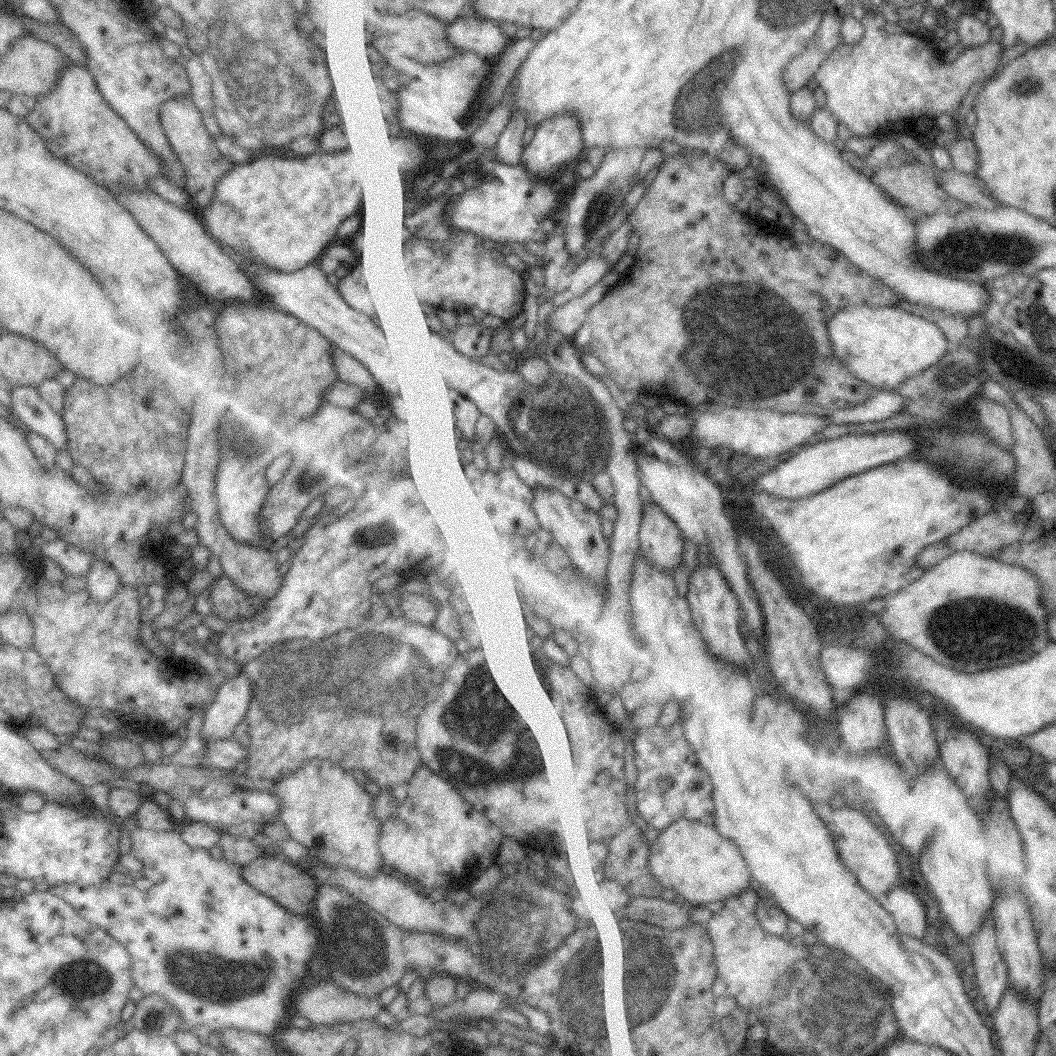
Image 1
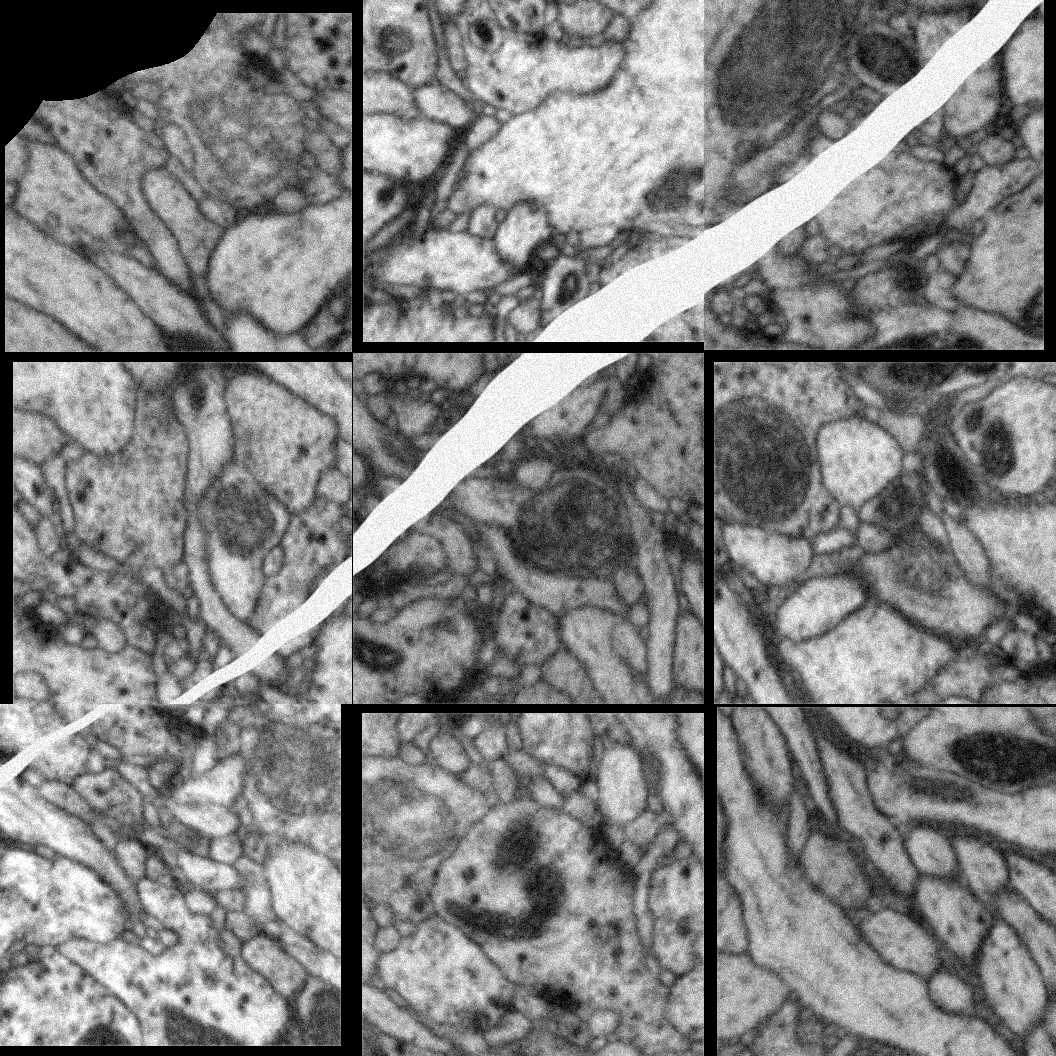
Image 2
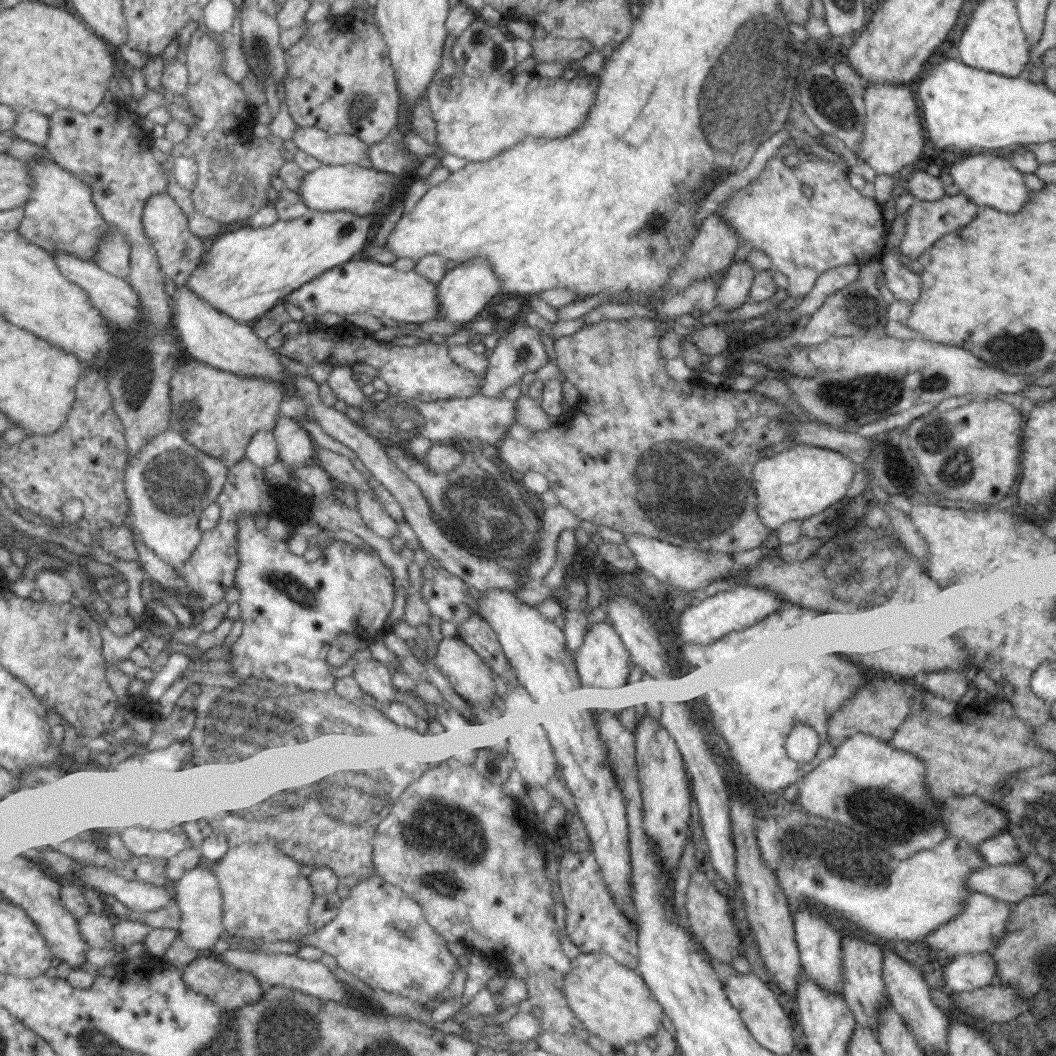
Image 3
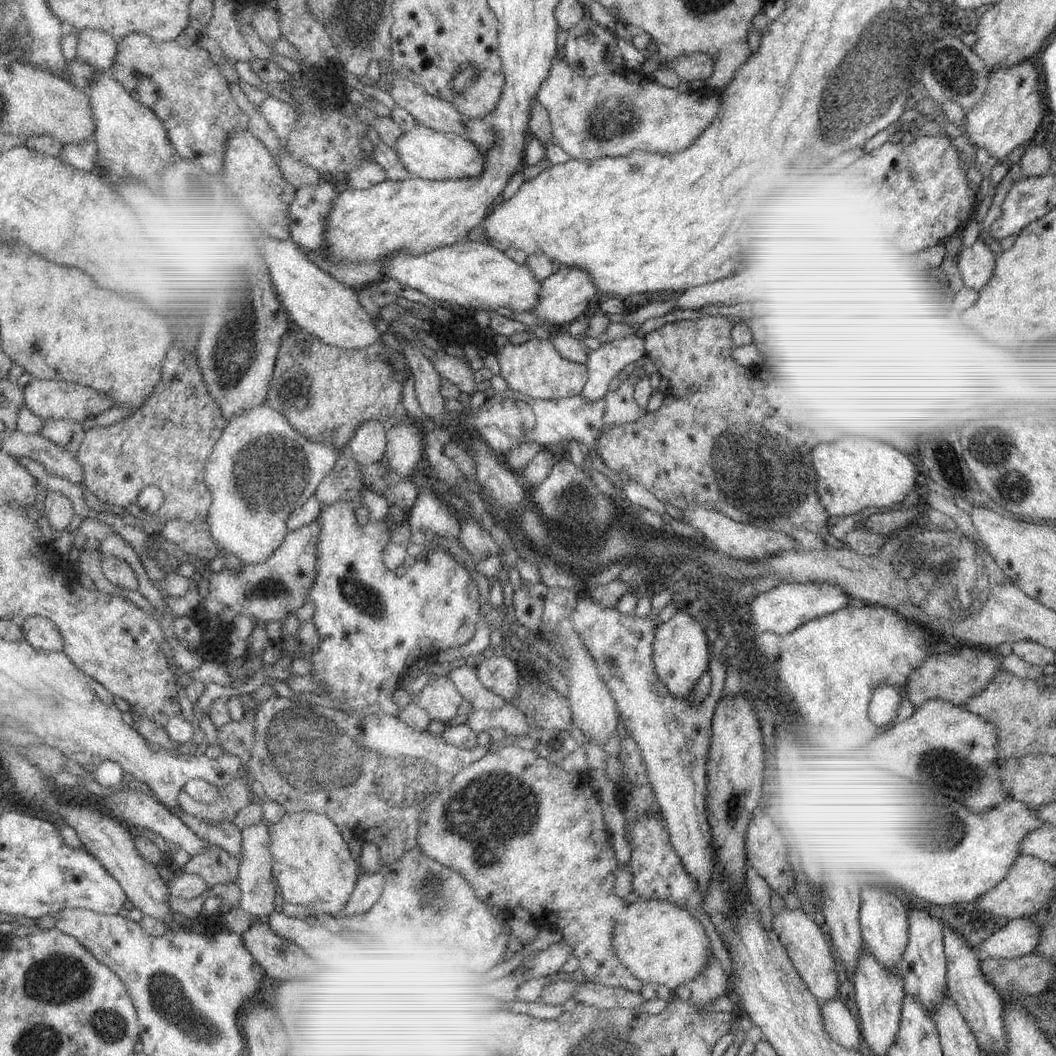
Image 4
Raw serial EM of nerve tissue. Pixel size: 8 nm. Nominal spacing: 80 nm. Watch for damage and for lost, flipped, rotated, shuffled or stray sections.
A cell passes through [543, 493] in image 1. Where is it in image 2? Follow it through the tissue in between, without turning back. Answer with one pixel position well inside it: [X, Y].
[618, 661]

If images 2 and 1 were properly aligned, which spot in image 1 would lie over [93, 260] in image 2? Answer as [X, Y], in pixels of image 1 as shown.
[98, 178]

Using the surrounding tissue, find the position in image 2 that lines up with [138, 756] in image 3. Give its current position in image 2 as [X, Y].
[184, 776]

